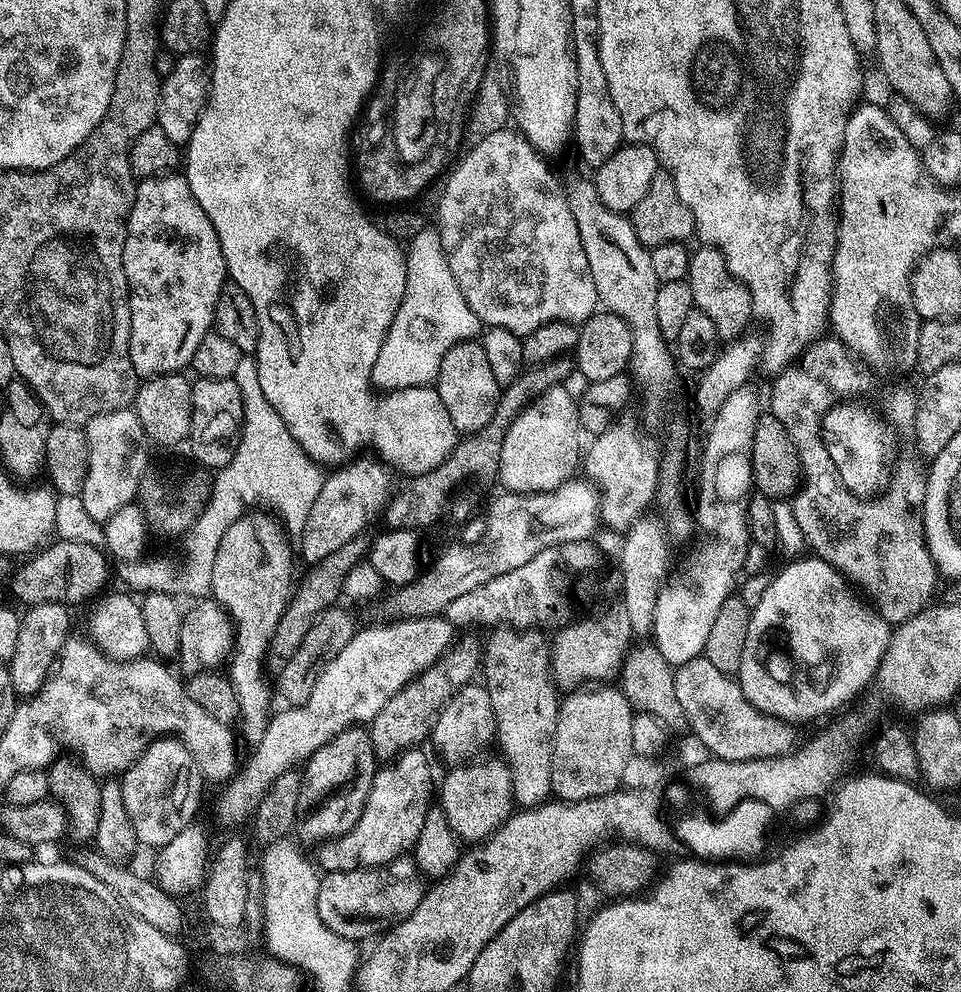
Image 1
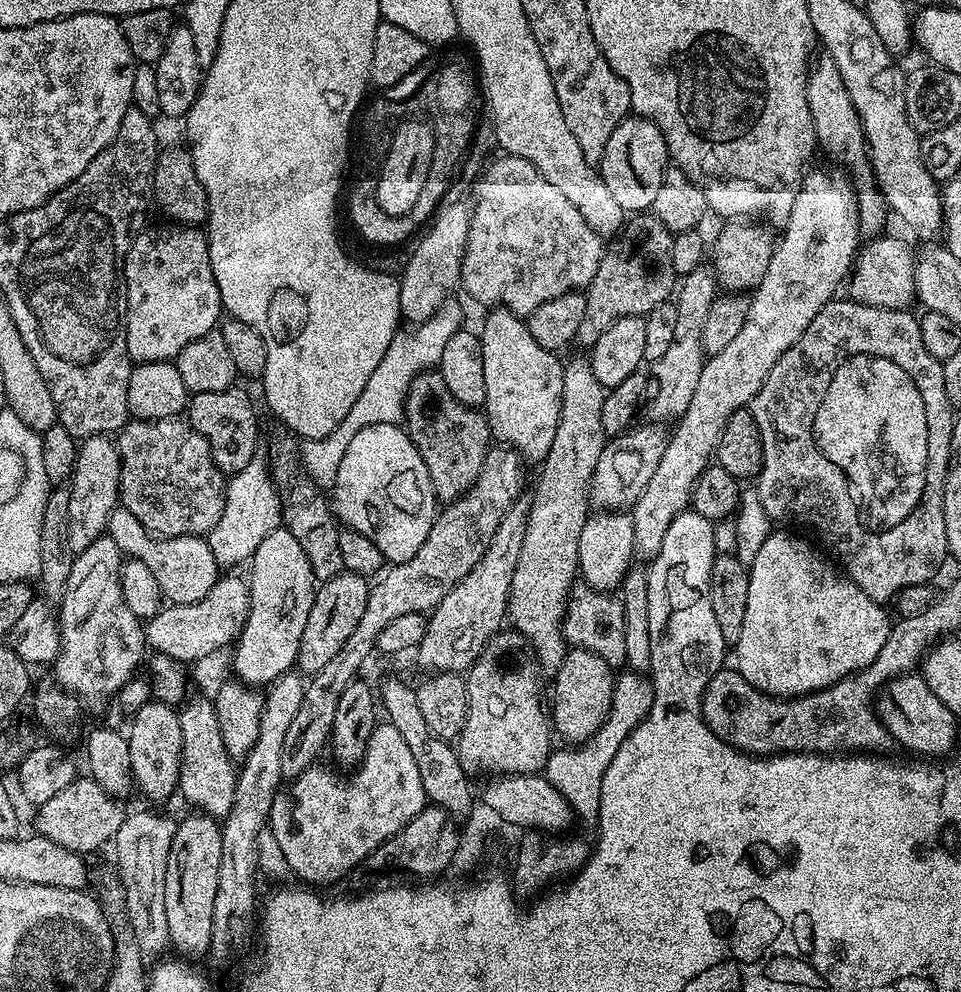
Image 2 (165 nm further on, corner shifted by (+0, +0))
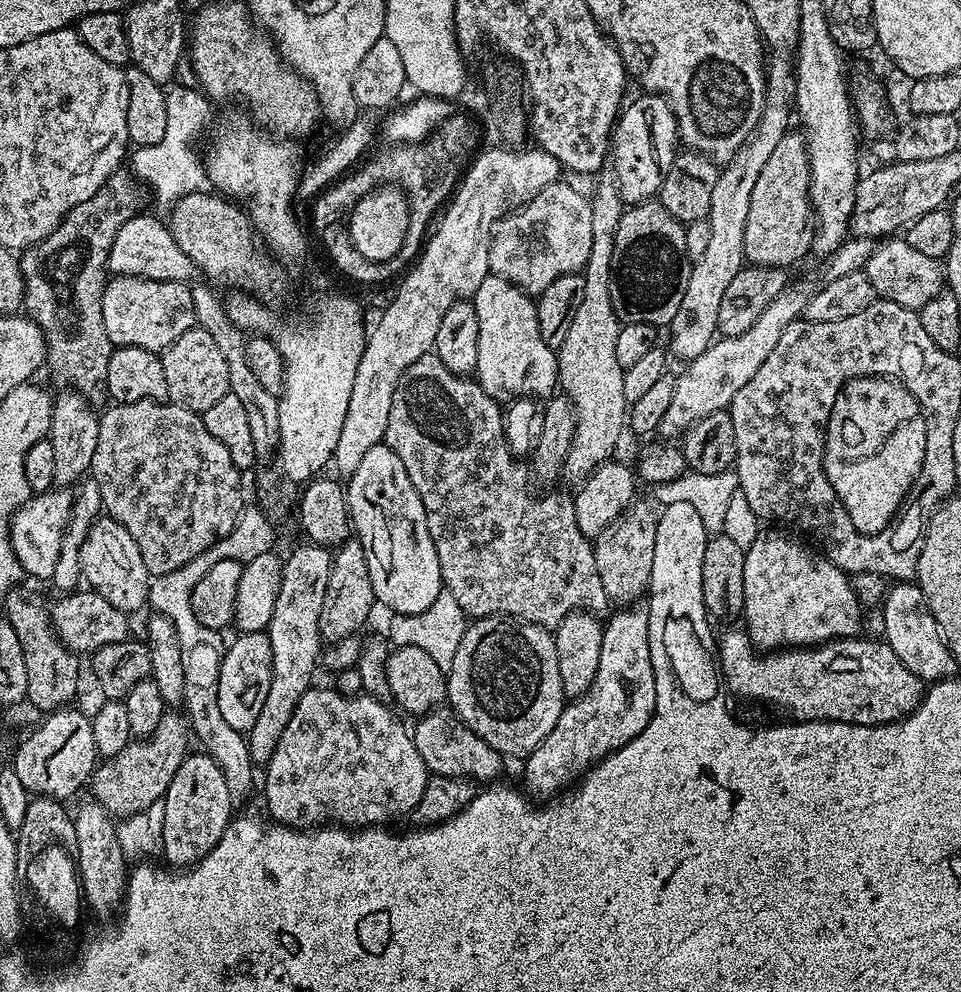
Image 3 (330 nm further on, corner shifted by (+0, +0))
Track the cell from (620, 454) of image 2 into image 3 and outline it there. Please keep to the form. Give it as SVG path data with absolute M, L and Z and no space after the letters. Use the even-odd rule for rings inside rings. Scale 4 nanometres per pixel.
M864 236L845 239L844 243L837 246L835 251L823 259L825 260L824 265L813 274L812 280L805 282L805 292L800 288L786 286L782 294L778 294L778 298L774 298L774 302L770 302L770 306L762 310L758 322L754 322L754 326L750 326L746 334L720 336L712 341L711 346L705 352L698 354L698 358L687 361L685 368L688 369L676 376L674 398L670 402L670 410L666 410L662 418L658 429L659 435L664 435L661 436L664 438L683 437L684 432L700 419L714 414L715 411L727 409L731 405L734 394L738 394L742 386L746 386L746 382L754 378L758 366L762 366L762 362L770 358L770 350L778 346L778 338L782 338L786 326L790 326L805 315L809 294L836 281L837 278L842 278L842 274L861 271L873 247L873 241Z

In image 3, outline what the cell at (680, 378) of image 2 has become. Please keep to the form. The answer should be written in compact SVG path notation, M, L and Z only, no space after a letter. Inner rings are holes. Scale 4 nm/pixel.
M773 55L773 60L769 59L764 73L764 109L762 118L758 118L756 128L748 136L748 141L736 151L734 158L730 158L727 164L719 169L714 191L710 197L710 210L708 211L708 225L710 226L710 242L706 246L706 251L702 253L702 258L691 261L692 269L690 278L686 282L686 294L682 294L682 302L678 306L678 314L674 314L670 331L672 331L672 352L681 362L687 362L698 358L711 346L712 341L718 336L718 309L722 302L722 297L726 295L726 286L730 286L730 278L738 274L740 269L745 267L744 243L746 242L746 214L750 214L750 194L754 194L754 186L758 182L758 174L762 174L762 166L766 166L766 158L770 158L770 150L778 146L778 142L784 137L784 133L789 131L788 115L791 117L794 112L796 102L796 74L791 63L788 64L783 55Z

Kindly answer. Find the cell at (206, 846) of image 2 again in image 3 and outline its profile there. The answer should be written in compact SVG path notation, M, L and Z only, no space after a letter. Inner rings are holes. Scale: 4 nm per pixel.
M207 754L185 756L182 766L178 766L178 774L174 774L166 790L162 803L162 856L165 856L169 860L167 863L176 870L187 870L203 856L210 854L214 846L218 846L230 821L234 819L234 798L230 794L230 786L226 786L226 778L218 762L214 762L214 758Z

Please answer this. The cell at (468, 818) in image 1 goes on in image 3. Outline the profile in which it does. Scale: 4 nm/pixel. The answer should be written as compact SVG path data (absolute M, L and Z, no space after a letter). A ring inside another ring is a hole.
M481 616L475 622L469 623L457 653L454 654L453 665L450 666L446 675L448 677L447 703L450 705L451 711L455 712L458 719L467 728L474 730L474 734L478 734L478 738L485 740L495 752L499 752L505 758L511 758L511 756L528 757L542 742L542 738L546 738L546 734L550 734L550 730L554 730L554 722L558 722L566 703L566 697L562 690L562 674L558 674L558 650L556 649L555 635L547 628L525 620L518 620L515 616Z

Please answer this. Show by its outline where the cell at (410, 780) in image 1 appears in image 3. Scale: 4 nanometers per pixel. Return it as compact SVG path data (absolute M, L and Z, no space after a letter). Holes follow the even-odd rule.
M313 686L308 689L302 698L298 698L298 706L294 706L294 714L290 714L290 722L286 722L286 730L282 730L282 738L278 738L278 746L274 754L268 759L266 767L262 772L262 784L264 780L264 800L268 803L268 812L273 821L278 824L286 824L290 828L301 830L312 830L317 826L336 825L343 826L349 830L371 828L373 826L387 825L387 820L396 820L399 816L407 817L418 806L422 798L422 790L426 790L426 782L430 775L428 767L422 762L422 754L412 741L409 725L404 725L390 709L384 705L383 699L367 694L346 696L343 692L336 691L335 687L319 688Z

